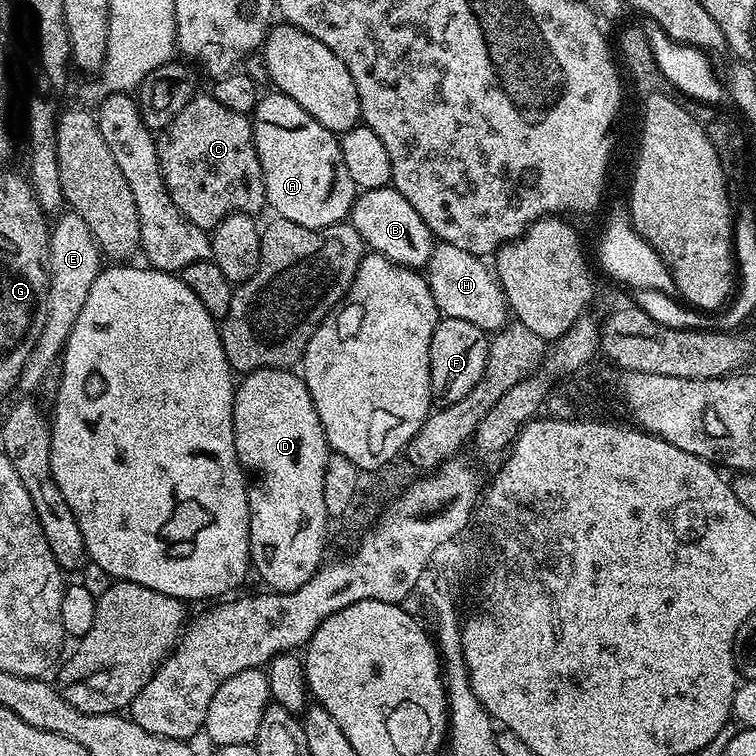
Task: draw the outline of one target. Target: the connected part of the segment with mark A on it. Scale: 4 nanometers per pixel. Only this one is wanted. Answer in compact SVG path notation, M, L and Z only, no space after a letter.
M275 90L269 93L257 99L256 109L250 113L252 141L262 166L267 207L272 207L279 219L307 228L345 223L351 217L358 189L342 162L337 133L310 118L294 98Z

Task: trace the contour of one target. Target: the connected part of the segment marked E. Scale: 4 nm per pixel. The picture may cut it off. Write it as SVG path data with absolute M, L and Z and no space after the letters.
M64 210L51 225L48 238L48 293L46 294L46 322L42 326L42 334L38 334L38 342L34 350L30 350L30 358L26 358L26 366L20 375L18 385L21 393L35 393L46 378L46 370L61 359L64 344L74 330L74 322L78 322L78 314L82 306L86 306L86 298L90 298L90 286L94 286L94 278L102 271L102 253L96 244L94 234L90 234L90 226L82 222L77 212Z

